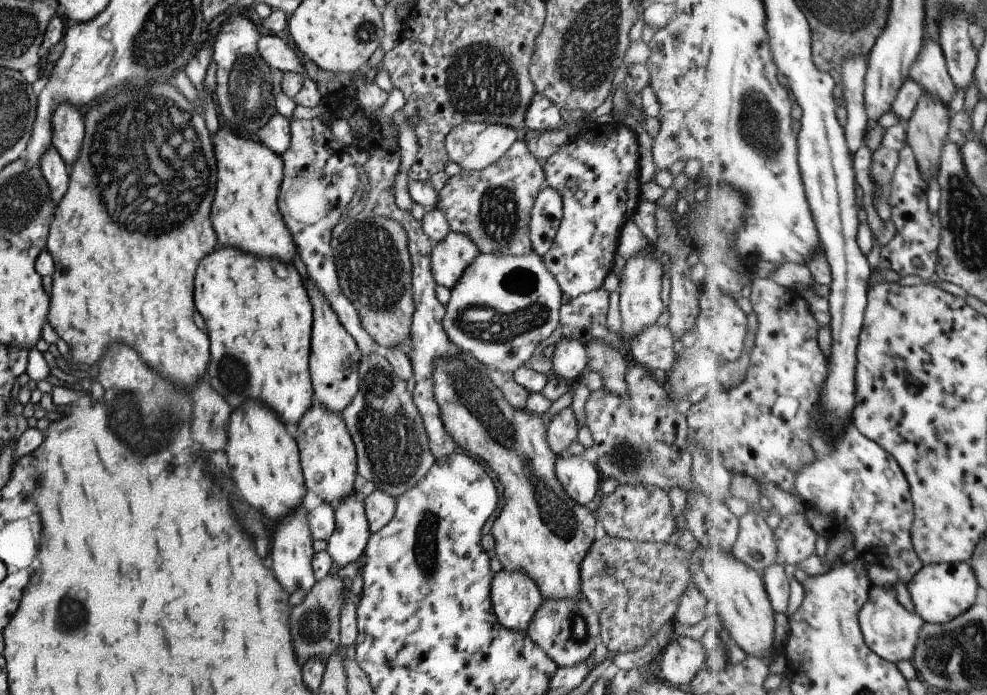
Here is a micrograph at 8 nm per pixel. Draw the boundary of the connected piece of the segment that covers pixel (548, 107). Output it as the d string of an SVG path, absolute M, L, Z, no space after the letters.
M536 92L525 114L526 129L546 132L546 130L558 130L563 123L558 106L552 104L540 92Z

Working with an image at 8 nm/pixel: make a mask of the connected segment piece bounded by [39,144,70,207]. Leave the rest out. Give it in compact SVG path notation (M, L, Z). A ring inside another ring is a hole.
M52 144L44 156L40 158L39 162L40 170L44 174L48 186L50 186L50 198L52 198L52 204L58 206L62 196L68 188L70 182L70 168L68 164L62 160L62 156Z

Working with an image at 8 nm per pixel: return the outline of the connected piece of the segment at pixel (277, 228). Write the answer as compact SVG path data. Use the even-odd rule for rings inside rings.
M220 127L212 134L216 164L216 198L212 204L212 228L218 236L219 246L242 248L256 258L274 258L293 264L297 248L279 209L279 192L283 180L283 158L254 137L240 137L231 128Z

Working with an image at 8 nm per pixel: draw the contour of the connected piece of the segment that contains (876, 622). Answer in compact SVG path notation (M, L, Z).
M874 586L872 597L861 614L861 624L865 638L874 652L896 664L910 660L914 662L920 634L926 626L924 617L918 612L910 612L900 604L894 587Z

